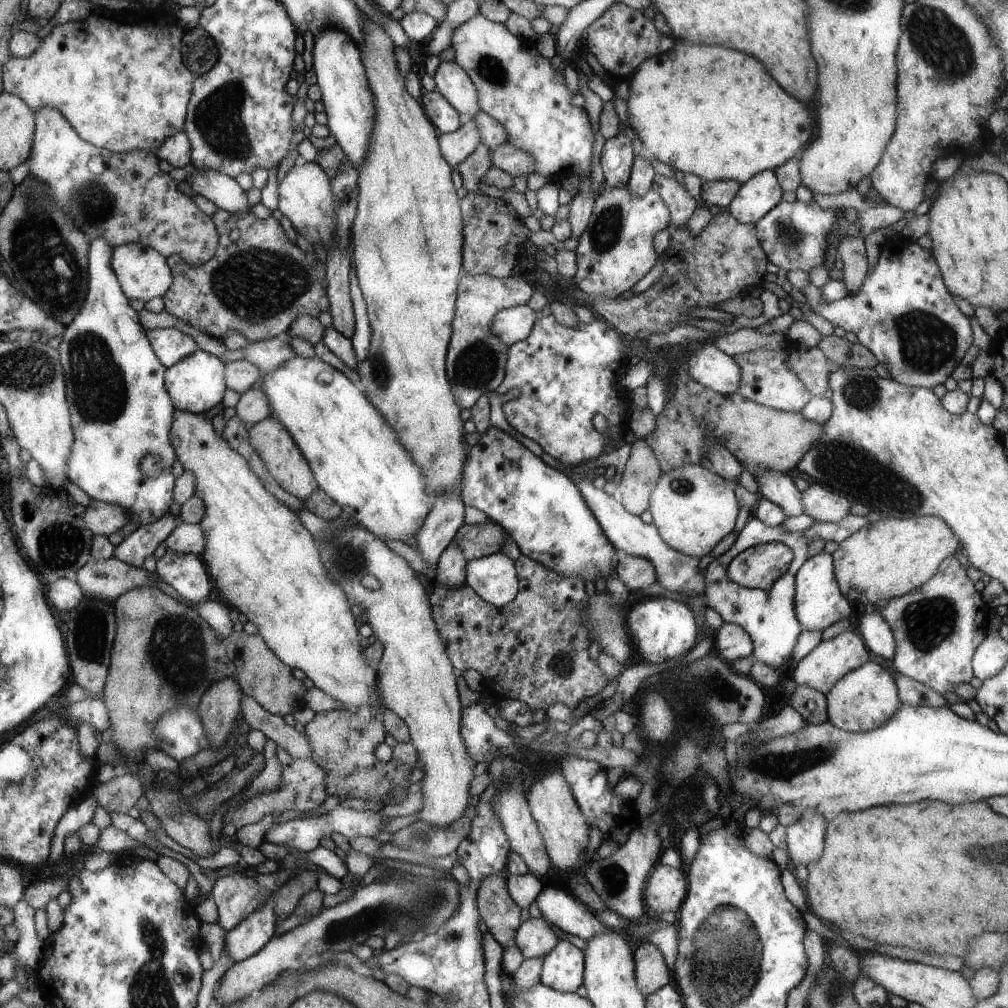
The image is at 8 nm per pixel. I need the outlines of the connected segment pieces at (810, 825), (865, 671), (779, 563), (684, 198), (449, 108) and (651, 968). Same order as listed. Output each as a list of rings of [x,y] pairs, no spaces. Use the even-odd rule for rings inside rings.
[[[803,810],[798,822],[786,827],[786,850],[790,852],[790,864],[794,866],[808,866],[808,862],[814,862],[822,856],[824,846],[824,832],[826,830],[826,818],[814,810]]]
[[[867,662],[866,665],[853,670],[836,682],[834,688],[825,694],[828,721],[842,730],[853,733],[870,732],[884,726],[902,704],[902,700],[898,700],[896,694],[896,685],[892,676],[882,666]]]
[[[780,542],[747,548],[730,562],[728,580],[738,586],[768,590],[788,570],[792,557],[792,550]]]
[[[656,173],[651,187],[654,192],[659,191],[662,200],[670,208],[672,226],[674,228],[687,226],[687,220],[696,210],[697,201],[688,193],[683,184],[676,182],[674,177],[667,178]]]
[[[424,91],[421,101],[427,109],[428,118],[442,134],[454,133],[461,127],[459,111],[438,91]]]
[[[645,940],[634,953],[635,970],[639,989],[645,996],[652,996],[666,984],[673,982],[671,969],[667,966],[662,952]]]

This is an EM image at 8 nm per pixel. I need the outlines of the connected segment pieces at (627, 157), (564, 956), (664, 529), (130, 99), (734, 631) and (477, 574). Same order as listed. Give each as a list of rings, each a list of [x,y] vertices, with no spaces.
[[[618,133],[602,146],[600,164],[604,182],[610,188],[624,188],[634,162],[634,148],[626,134]]]
[[[560,939],[543,960],[540,983],[564,993],[575,993],[583,985],[584,967],[585,956],[580,948]]]
[[[690,463],[662,472],[659,485],[651,494],[650,512],[659,533],[677,551],[700,559],[734,530],[738,510],[740,504],[734,496],[734,488],[719,474],[704,470],[701,464]]]
[[[88,16],[84,20],[69,21],[64,24],[56,25],[52,32],[42,39],[42,44],[38,46],[38,50],[26,58],[12,57],[10,62],[4,66],[4,80],[5,90],[9,93],[20,95],[20,98],[24,98],[24,102],[27,103],[32,110],[43,109],[44,106],[50,106],[50,108],[56,108],[61,110],[64,118],[68,119],[75,130],[79,133],[80,138],[87,140],[94,146],[112,151],[113,153],[132,152],[132,150],[140,150],[140,152],[148,152],[148,154],[158,154],[160,146],[164,142],[168,141],[176,134],[182,133],[185,123],[185,116],[188,112],[188,103],[190,100],[190,92],[192,92],[192,82],[194,82],[194,76],[192,72],[182,64],[182,58],[180,58],[180,34],[182,30],[178,28],[178,34],[166,34],[166,30],[162,26],[156,26],[152,20],[140,20],[140,18],[128,18],[126,22],[112,22],[112,20],[102,20],[98,16]]]
[[[724,623],[716,634],[710,635],[714,642],[713,652],[716,652],[729,665],[734,660],[748,658],[754,653],[754,640],[744,627],[737,624]]]
[[[502,552],[467,561],[465,584],[480,598],[496,607],[510,604],[519,593],[519,575],[515,561]]]

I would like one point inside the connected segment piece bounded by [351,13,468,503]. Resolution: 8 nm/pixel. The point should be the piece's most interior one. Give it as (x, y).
(408, 229)

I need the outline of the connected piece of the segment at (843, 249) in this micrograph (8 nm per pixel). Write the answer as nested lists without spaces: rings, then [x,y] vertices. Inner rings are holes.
[[[842,236],[837,247],[837,256],[842,258],[844,266],[844,282],[848,292],[853,293],[860,290],[868,273],[868,258],[866,257],[866,246],[864,240],[858,236]]]

